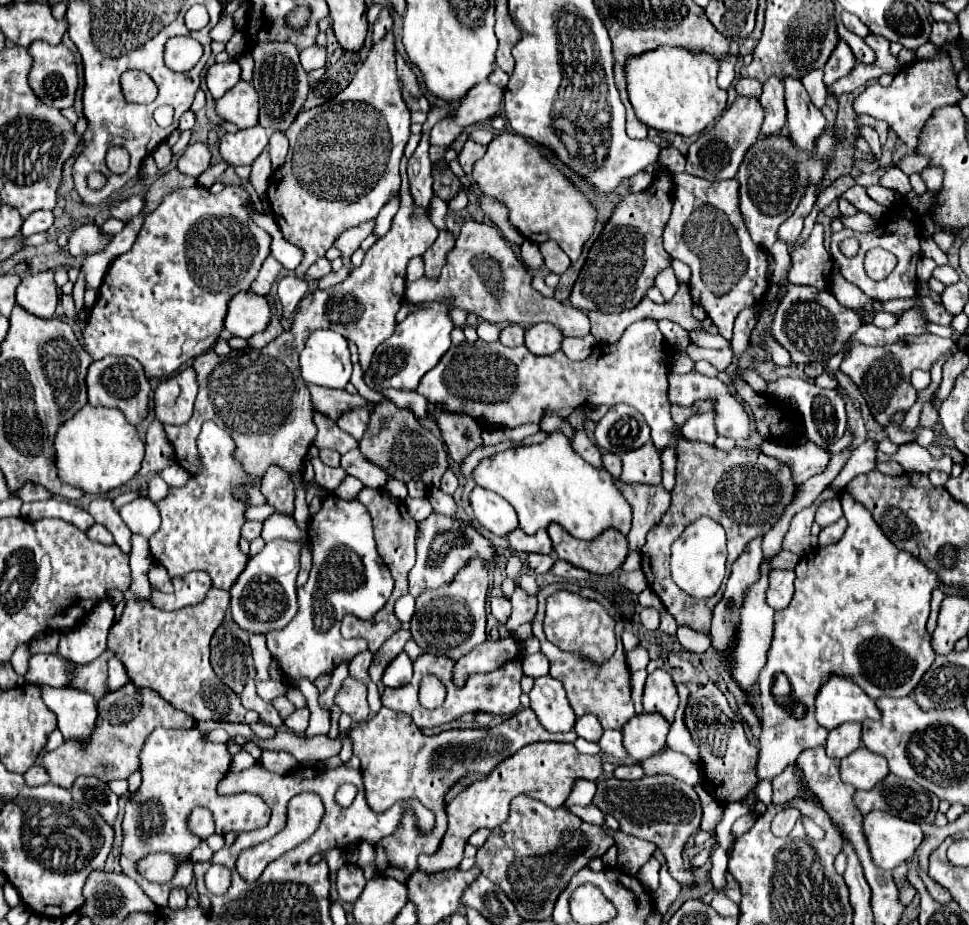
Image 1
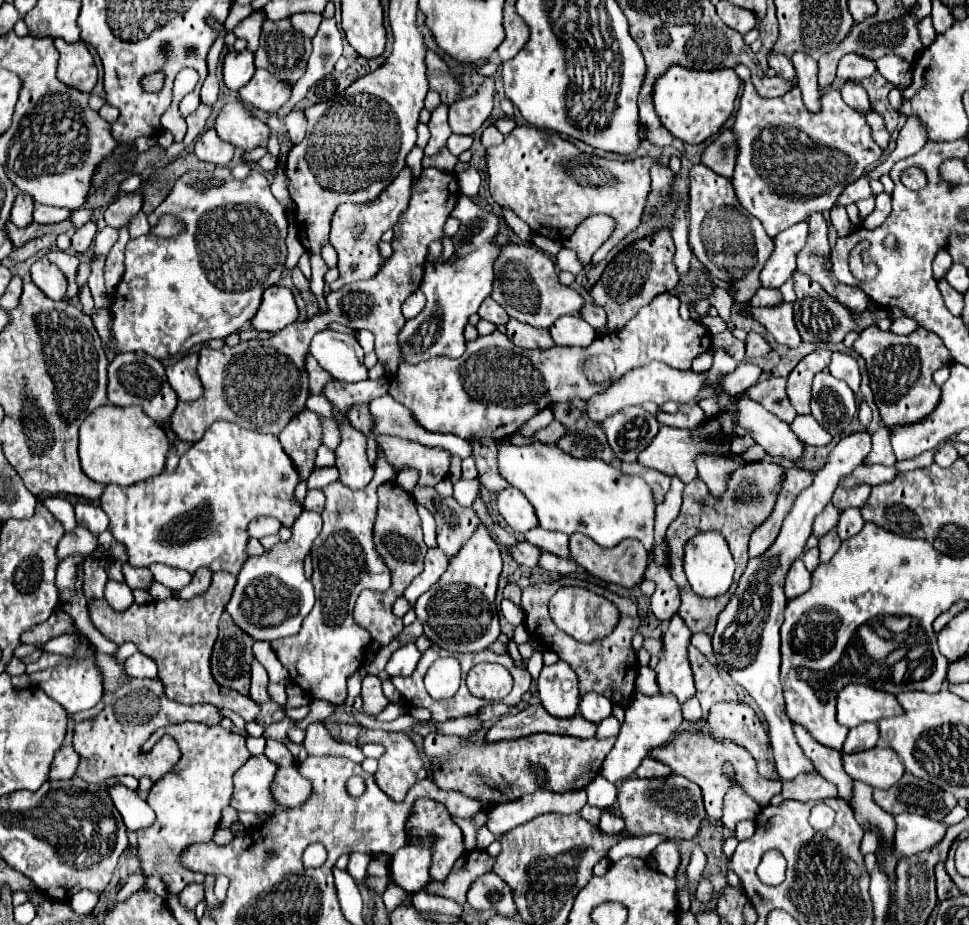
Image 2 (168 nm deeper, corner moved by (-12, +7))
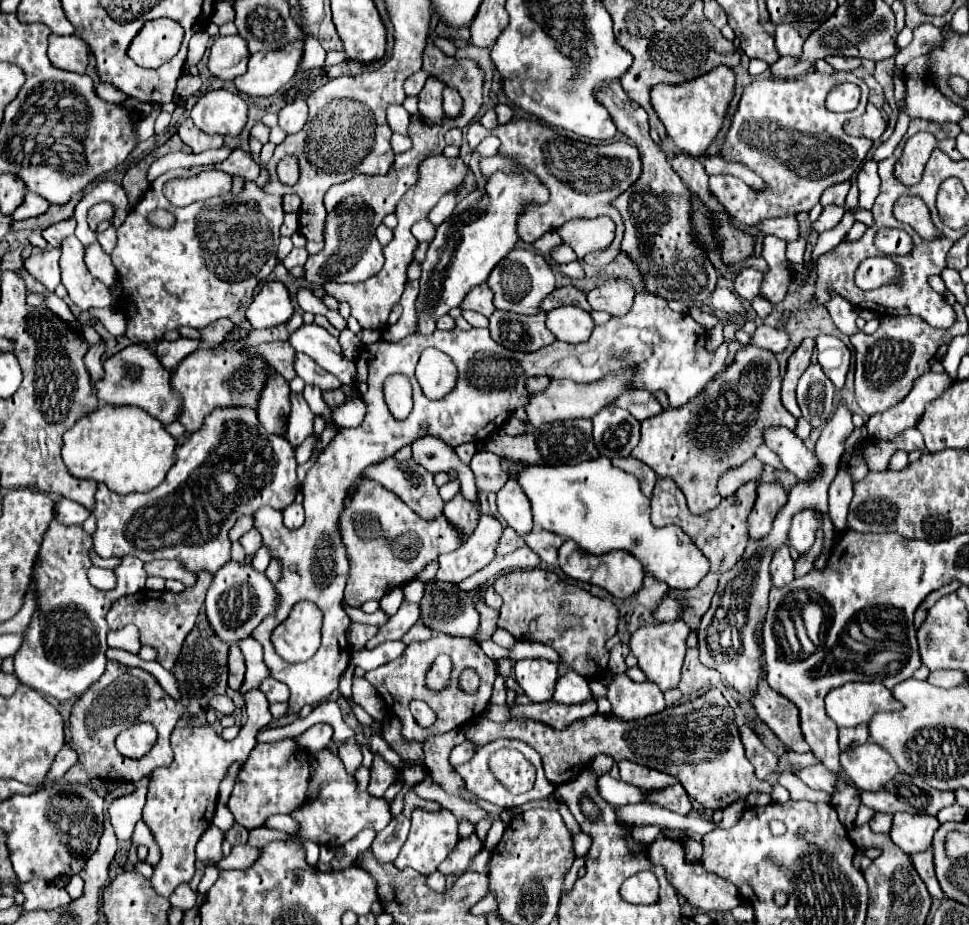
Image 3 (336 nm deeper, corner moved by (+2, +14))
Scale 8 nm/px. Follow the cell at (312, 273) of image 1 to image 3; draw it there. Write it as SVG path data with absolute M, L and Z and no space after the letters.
M294 248L294 250L282 260L282 264L290 270L290 268L294 268L294 266L304 266L306 260L308 260L308 250L306 250L306 248Z

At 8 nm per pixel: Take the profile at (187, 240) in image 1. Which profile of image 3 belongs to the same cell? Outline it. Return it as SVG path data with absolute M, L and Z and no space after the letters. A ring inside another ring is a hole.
M236 148L220 164L170 170L158 176L142 200L130 210L118 228L118 244L110 258L118 272L118 282L122 284L122 300L138 306L138 314L128 320L126 332L134 344L160 340L164 332L180 326L200 330L218 318L232 318L240 306L252 300L254 288L258 288L278 264L276 250L284 218L282 198L262 192L254 182L258 176L260 164L252 154ZM202 170L236 174L246 178L248 184L238 196L216 196L186 208L172 206L162 192L164 184L172 178L196 176ZM158 206L176 216L172 228L164 230L148 222L150 212Z

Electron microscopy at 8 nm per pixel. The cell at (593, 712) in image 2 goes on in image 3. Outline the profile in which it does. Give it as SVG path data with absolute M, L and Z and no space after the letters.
M568 672L558 678L552 700L562 702L562 704L574 704L574 702L584 702L586 698L592 698L592 692L588 688L588 680L576 672Z

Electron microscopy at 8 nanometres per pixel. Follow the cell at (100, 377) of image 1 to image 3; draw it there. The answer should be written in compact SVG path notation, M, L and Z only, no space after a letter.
M126 346L124 350L120 350L104 362L104 370L106 376L100 382L96 382L100 402L112 406L138 406L162 424L178 420L178 414L182 412L182 396L170 386L172 372L160 364L156 354L148 346Z

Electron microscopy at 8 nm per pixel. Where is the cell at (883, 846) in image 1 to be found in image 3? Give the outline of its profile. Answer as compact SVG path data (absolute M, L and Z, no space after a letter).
M894 814L890 838L906 854L916 854L932 846L932 838L938 828L940 822L936 816L930 818L926 814Z

